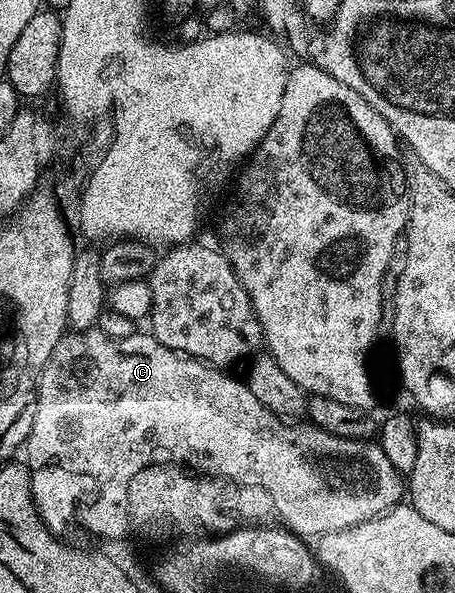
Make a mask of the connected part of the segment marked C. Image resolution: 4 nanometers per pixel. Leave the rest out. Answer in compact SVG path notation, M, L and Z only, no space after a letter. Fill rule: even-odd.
M92 329L82 333L67 333L53 349L45 369L39 375L39 392L37 393L37 413L33 417L33 429L25 444L25 462L30 470L35 467L59 467L59 491L71 495L79 503L78 526L84 532L95 527L92 536L100 540L130 540L131 535L148 535L151 539L180 540L184 537L223 536L240 527L281 527L302 537L318 537L361 525L378 515L384 515L392 507L400 506L405 495L405 479L395 468L393 461L385 455L378 442L365 439L337 437L325 429L307 421L288 421L274 415L253 393L249 393L242 378L234 379L226 370L212 367L202 359L193 359L190 355L180 355L171 351L150 333L136 333L133 337L114 339L105 332Z

